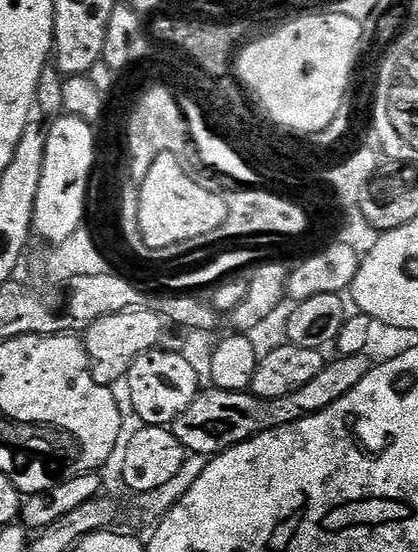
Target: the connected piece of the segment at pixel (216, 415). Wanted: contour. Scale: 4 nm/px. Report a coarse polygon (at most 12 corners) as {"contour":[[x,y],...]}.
{"contour":[[367,352],[329,360],[278,399],[205,388],[170,428],[209,459],[296,425],[374,368]]}

